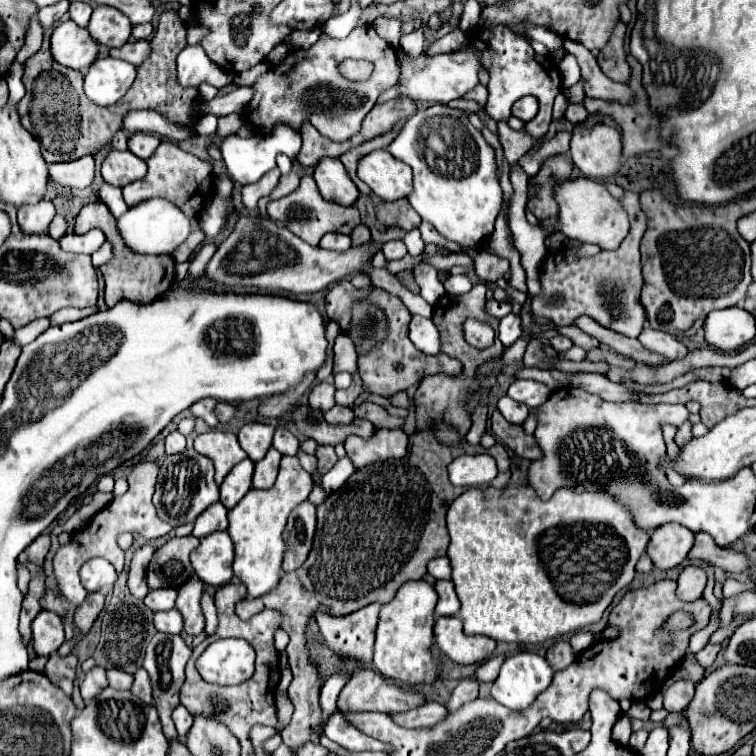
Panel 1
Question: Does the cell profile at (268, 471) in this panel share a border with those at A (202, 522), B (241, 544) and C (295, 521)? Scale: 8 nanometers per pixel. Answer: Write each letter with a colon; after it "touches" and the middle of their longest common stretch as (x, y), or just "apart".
A: apart
B: touches (275, 479)
C: apart

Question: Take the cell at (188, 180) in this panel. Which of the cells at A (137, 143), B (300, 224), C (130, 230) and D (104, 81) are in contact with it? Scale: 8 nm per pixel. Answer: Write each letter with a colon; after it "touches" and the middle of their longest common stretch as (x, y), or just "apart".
A: touches (154, 150)
B: apart
C: touches (170, 201)
D: apart

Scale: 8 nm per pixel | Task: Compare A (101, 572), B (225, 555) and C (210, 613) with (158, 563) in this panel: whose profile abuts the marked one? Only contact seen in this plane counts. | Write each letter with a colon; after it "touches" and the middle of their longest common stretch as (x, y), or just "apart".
A: apart
B: touches (189, 557)
C: apart

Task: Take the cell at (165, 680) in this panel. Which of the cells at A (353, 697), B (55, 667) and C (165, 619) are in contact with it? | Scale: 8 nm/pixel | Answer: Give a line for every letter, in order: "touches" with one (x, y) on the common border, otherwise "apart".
A: apart
B: apart
C: touches (168, 633)

